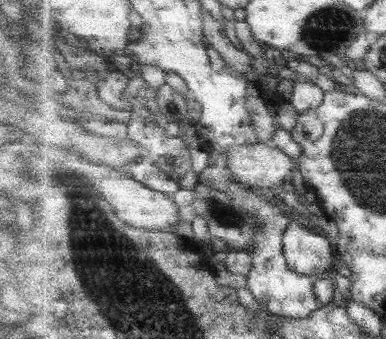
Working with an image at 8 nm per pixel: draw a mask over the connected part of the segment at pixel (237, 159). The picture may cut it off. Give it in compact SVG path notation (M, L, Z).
M256 143L253 145L246 145L234 147L228 154L228 165L233 172L233 179L249 186L259 186L262 188L270 188L273 186L284 186L284 182L289 184L290 176L297 169L297 163L292 163L292 159L284 154L282 150L272 146L272 144Z

